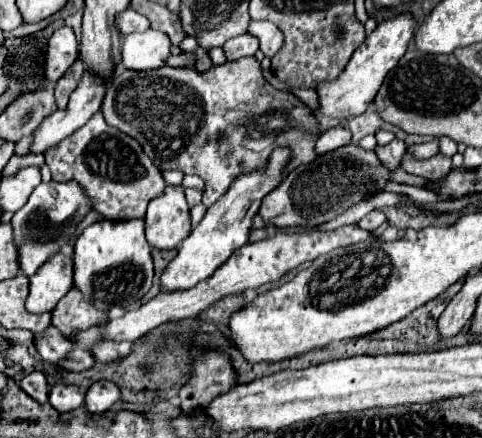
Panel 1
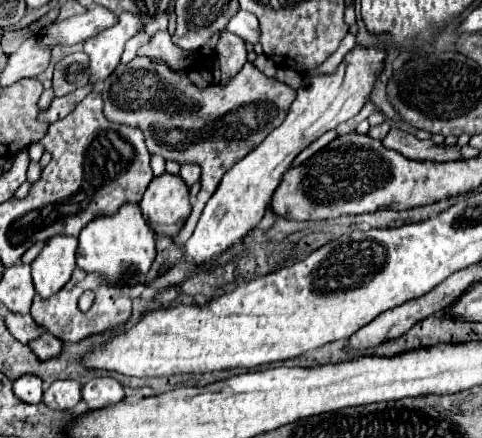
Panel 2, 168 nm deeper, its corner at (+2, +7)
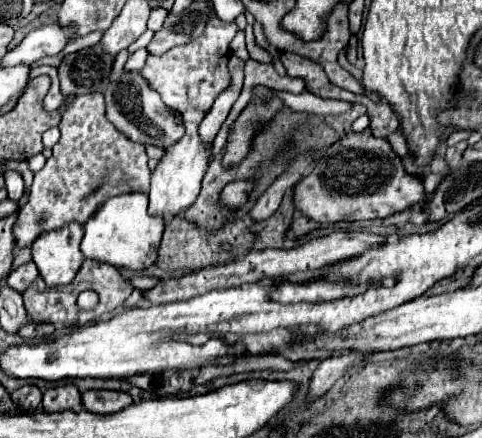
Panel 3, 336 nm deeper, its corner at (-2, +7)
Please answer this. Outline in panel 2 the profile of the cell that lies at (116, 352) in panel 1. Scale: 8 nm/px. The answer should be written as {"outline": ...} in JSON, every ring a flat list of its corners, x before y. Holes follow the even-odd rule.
{"outline":[[74,269,72,279,54,297,48,297,48,299,40,299,38,295,34,297,30,315,34,317,34,321,38,325,46,327,60,341,74,341,76,343,76,341,82,341,84,337,104,333,104,331,110,331,110,329,124,325,132,315,132,299,126,297,122,289,114,289,104,277,88,275,82,269],[84,289,92,289,96,293,94,305,88,311,78,309,78,297]]}

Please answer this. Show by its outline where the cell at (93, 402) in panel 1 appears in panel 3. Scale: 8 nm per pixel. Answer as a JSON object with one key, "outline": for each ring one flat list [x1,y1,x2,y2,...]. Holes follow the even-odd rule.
{"outline":[[84,391,82,405,92,413,116,413,126,405,132,405,132,397,120,391]]}

